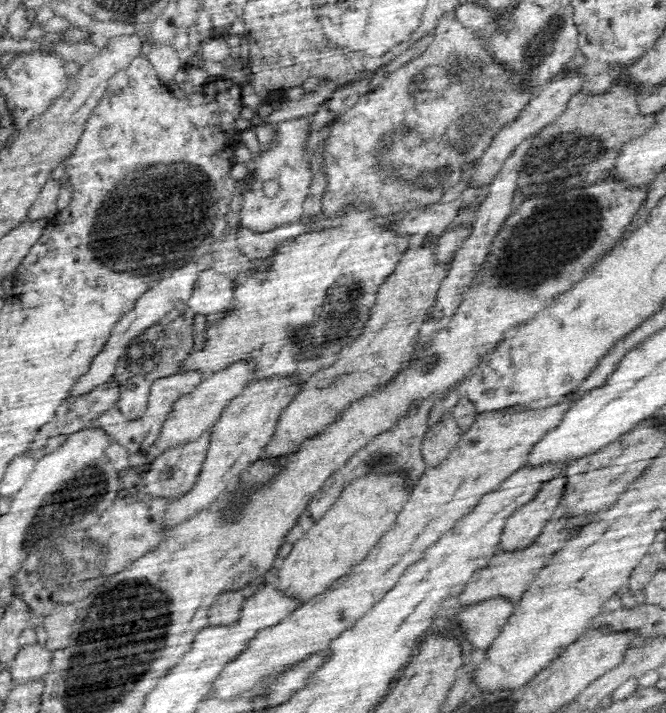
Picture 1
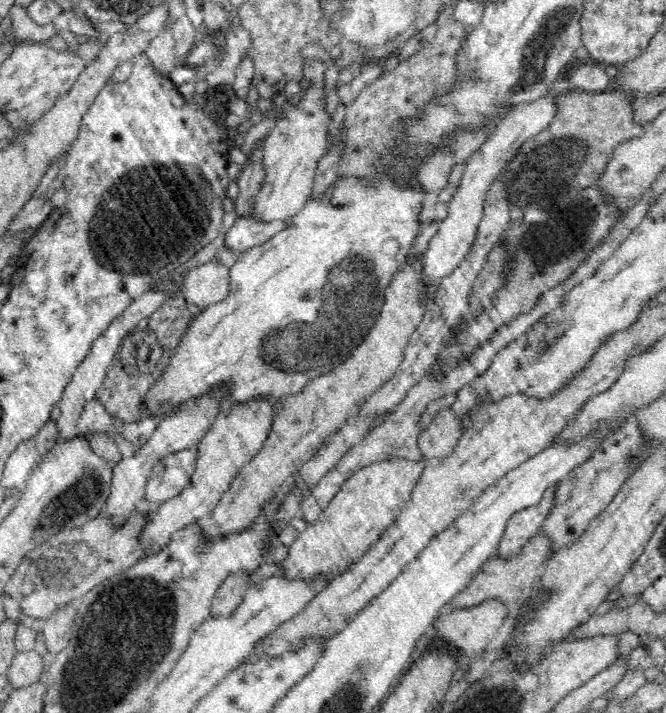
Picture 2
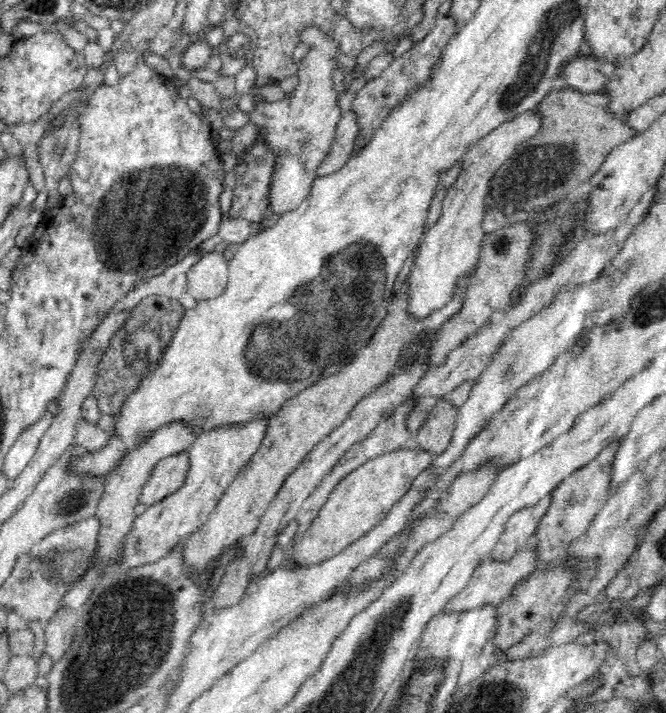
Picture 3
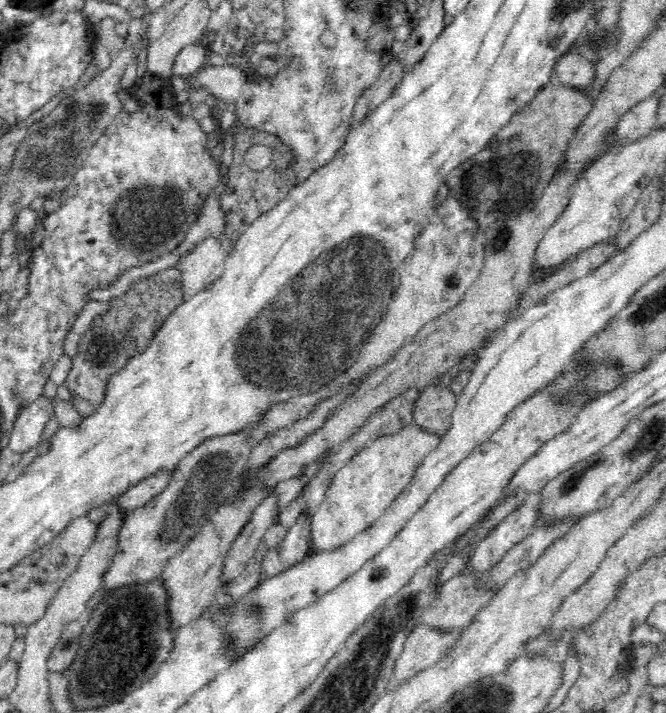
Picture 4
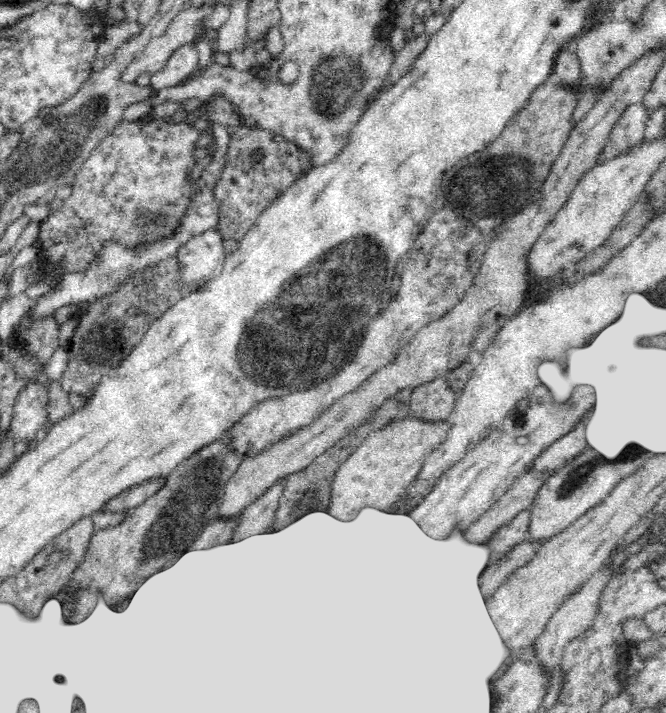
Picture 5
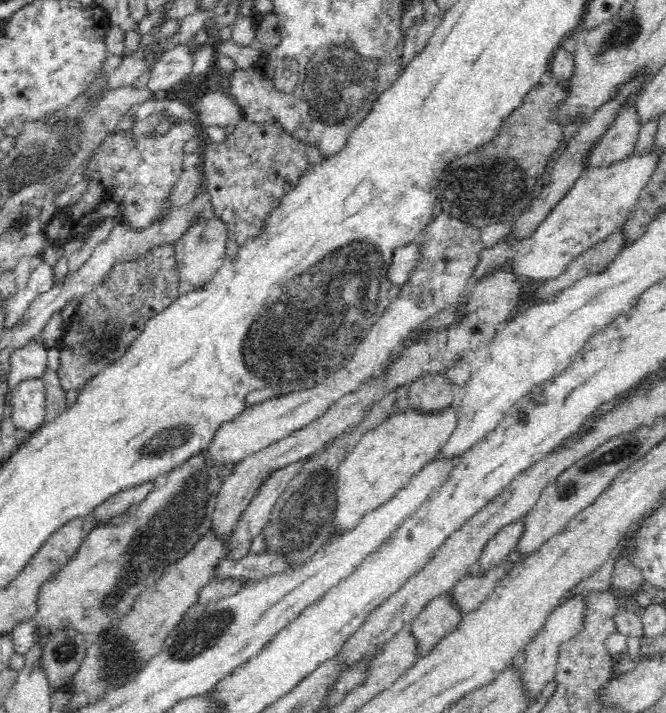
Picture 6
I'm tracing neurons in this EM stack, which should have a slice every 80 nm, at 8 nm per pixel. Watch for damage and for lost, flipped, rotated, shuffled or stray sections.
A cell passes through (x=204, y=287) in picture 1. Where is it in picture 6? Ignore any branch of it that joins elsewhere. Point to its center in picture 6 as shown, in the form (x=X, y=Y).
(x=200, y=252)

